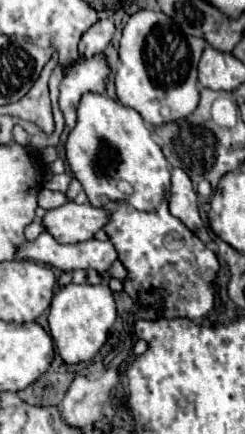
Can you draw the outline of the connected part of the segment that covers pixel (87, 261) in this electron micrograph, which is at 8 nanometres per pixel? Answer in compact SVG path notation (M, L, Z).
M44 231L34 241L24 241L22 245L18 245L16 257L42 261L68 273L74 269L96 269L104 275L104 279L110 279L110 275L106 275L106 269L112 261L116 261L118 255L110 241L90 239L84 243L62 245Z

